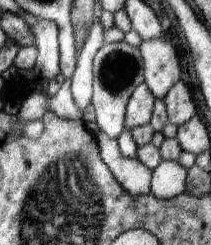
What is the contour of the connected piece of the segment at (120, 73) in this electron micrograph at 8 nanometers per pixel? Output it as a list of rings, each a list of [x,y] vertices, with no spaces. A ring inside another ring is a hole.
[[[104,42],[93,59],[93,94],[91,103],[94,105],[96,119],[100,130],[108,137],[117,139],[125,129],[125,113],[132,92],[144,82],[143,57],[139,48],[121,42]]]

